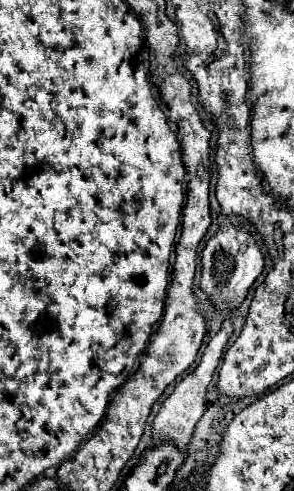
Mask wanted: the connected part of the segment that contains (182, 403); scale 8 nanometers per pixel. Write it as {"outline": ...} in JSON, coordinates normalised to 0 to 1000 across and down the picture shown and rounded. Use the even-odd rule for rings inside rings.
{"outline":[[[772,646],[772,650],[759,654],[752,674],[745,674],[731,686],[718,686],[718,695],[704,699],[704,707],[697,707],[697,715],[690,715],[690,731],[684,731],[684,739],[670,743],[670,752],[650,756],[650,760],[636,760],[636,764],[616,772],[616,780],[588,792],[588,800],[561,813],[561,821],[548,825],[548,837],[534,841],[534,849],[527,849],[527,857],[520,857],[520,902],[534,902],[534,898],[554,894],[554,890],[582,890],[602,910],[629,910],[629,906],[643,902],[643,894],[650,894],[650,886],[656,886],[656,874],[663,874],[670,857],[684,853],[684,845],[690,845],[690,837],[697,837],[704,792],[711,792],[711,784],[718,784],[724,760],[731,760],[738,747],[745,747],[745,735],[752,735],[752,727],[759,727],[759,711],[765,711],[765,703],[772,703],[772,695],[779,695],[786,682],[793,682],[793,658],[786,658],[786,646]]]}

